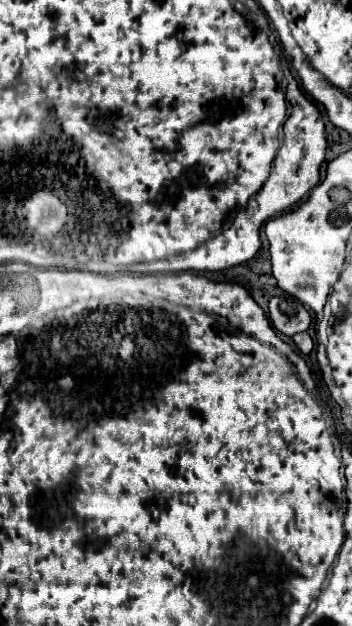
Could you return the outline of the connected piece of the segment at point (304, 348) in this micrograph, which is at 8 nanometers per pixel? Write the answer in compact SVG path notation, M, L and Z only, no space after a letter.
M306 331L304 333L296 333L292 339L294 339L296 347L300 349L300 353L304 353L304 355L308 355L312 351L312 347L314 347L314 343L312 343L312 339L310 339L310 335Z

